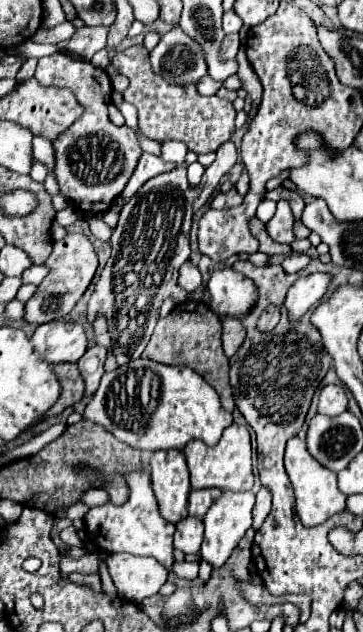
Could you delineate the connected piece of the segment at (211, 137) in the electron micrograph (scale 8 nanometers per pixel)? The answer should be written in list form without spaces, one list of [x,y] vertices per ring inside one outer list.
[[[129,47],[123,53],[117,53],[113,65],[121,71],[121,75],[129,77],[131,85],[123,91],[123,99],[137,107],[139,111],[139,129],[145,137],[153,141],[183,141],[189,151],[201,155],[217,151],[219,145],[227,143],[235,133],[235,109],[227,99],[219,97],[203,97],[197,93],[195,85],[177,87],[169,85],[161,75],[151,71],[149,53],[139,47]]]

